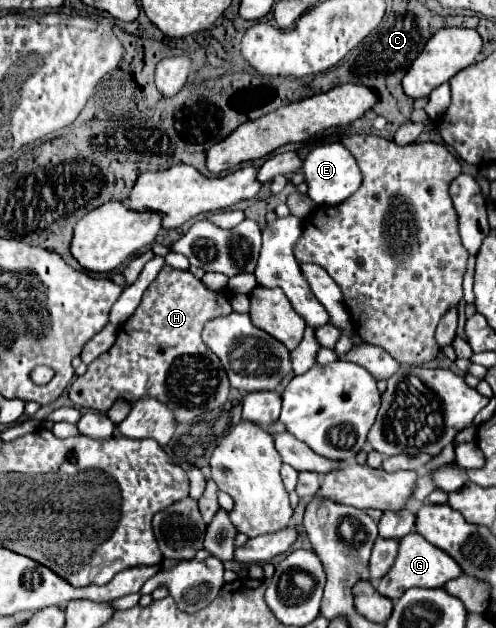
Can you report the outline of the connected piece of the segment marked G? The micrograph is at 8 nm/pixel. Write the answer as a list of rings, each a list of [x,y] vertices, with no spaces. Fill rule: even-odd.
[[[412,532],[412,534],[404,536],[398,542],[398,556],[396,556],[390,572],[380,582],[376,582],[376,590],[382,596],[386,596],[392,602],[396,602],[412,586],[420,586],[420,588],[442,588],[444,582],[448,582],[452,578],[458,578],[460,574],[462,574],[460,572],[460,566],[446,552],[440,552],[440,548],[430,546],[420,534]]]

